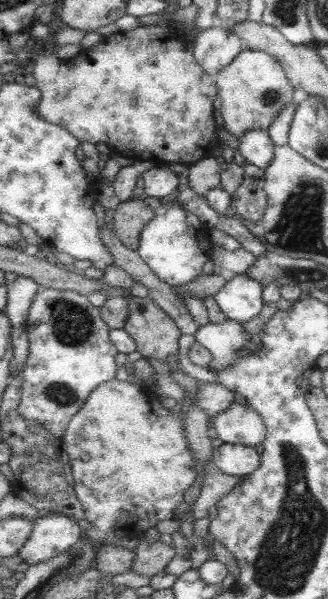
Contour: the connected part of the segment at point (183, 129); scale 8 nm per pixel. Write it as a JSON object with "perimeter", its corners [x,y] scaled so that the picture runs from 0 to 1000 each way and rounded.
{"perimeter":[[[500,30],[494,37],[457,40],[454,43],[421,43],[412,50],[390,53],[360,52],[323,63],[311,63],[299,73],[250,83],[241,93],[232,93],[213,102],[183,102],[171,93],[143,90],[116,93],[104,107],[104,127],[110,130],[110,145],[131,154],[128,169],[110,179],[119,190],[143,199],[146,204],[171,205],[216,219],[244,232],[244,237],[314,237],[338,250],[354,250],[384,264],[399,264],[427,269],[476,269],[479,272],[537,270],[555,275],[582,277],[598,274],[616,264],[652,260],[652,247],[674,242],[665,230],[665,217],[671,210],[652,202],[652,182],[665,174],[665,150],[652,137],[652,129],[637,125],[619,110],[595,100],[585,80],[570,77],[567,58],[543,57],[518,45],[518,30]]]}

